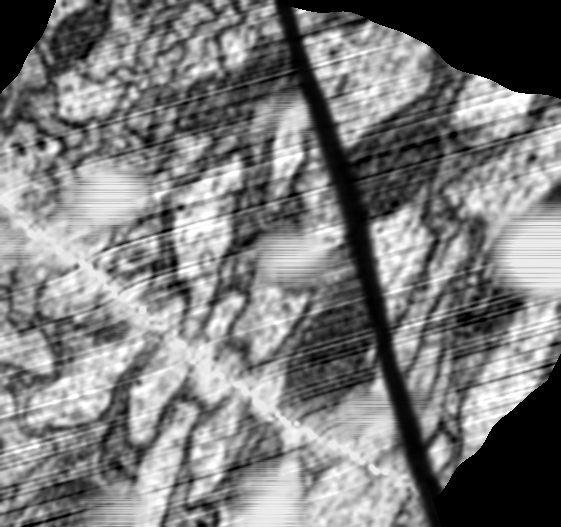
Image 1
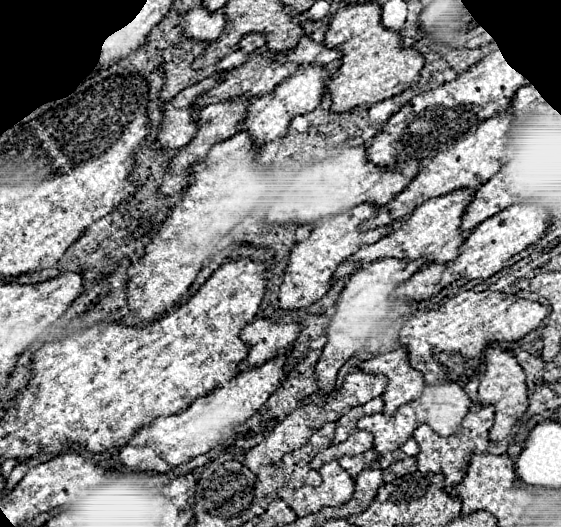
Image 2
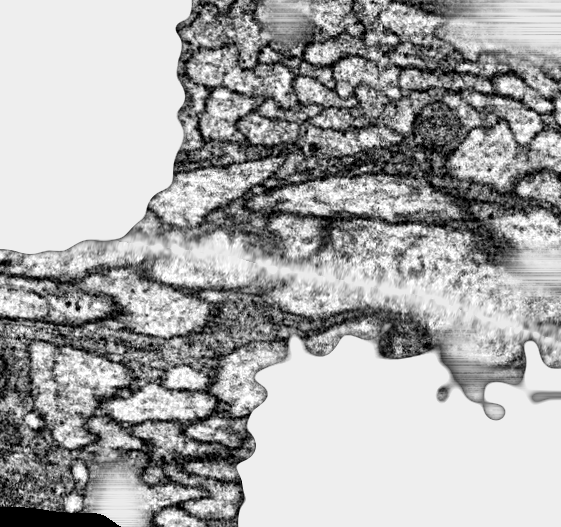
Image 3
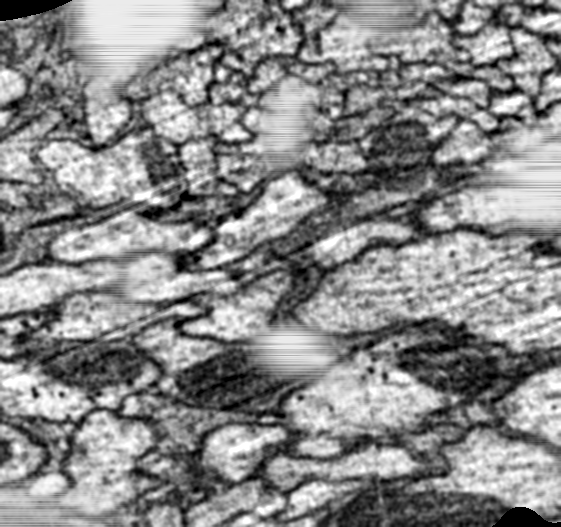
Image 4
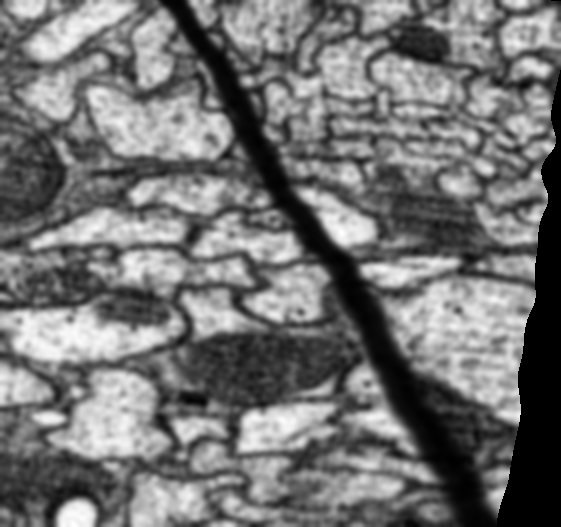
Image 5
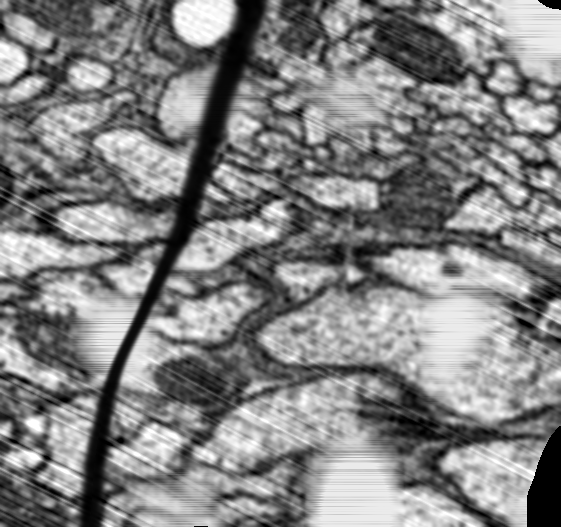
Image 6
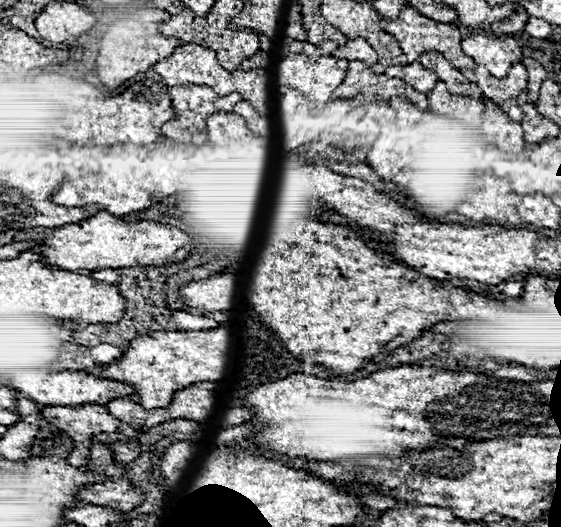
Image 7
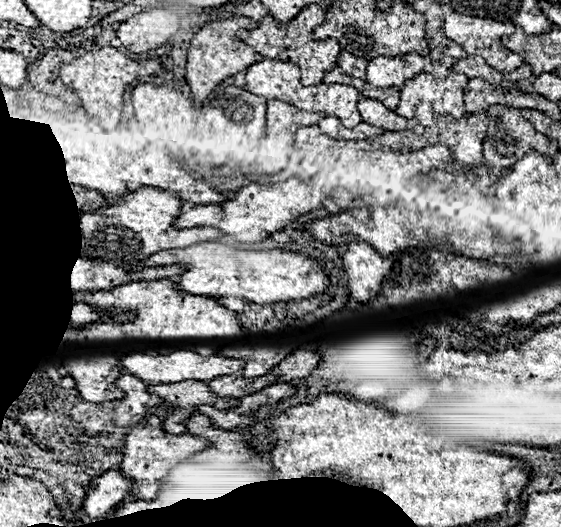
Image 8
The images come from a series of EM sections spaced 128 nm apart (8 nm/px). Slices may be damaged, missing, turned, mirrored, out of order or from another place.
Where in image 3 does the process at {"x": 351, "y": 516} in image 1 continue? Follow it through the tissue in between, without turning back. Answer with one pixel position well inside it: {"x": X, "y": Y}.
{"x": 69, "y": 382}

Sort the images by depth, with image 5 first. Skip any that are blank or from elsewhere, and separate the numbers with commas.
5, 1, 4, 6, 2, 3, 8, 7

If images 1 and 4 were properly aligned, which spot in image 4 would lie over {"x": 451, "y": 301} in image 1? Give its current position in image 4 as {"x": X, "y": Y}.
{"x": 401, "y": 487}

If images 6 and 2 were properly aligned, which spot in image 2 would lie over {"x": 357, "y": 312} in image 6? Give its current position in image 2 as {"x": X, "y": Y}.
{"x": 192, "y": 365}

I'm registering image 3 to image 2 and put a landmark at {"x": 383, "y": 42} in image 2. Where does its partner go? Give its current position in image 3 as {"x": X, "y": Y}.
{"x": 70, "y": 398}

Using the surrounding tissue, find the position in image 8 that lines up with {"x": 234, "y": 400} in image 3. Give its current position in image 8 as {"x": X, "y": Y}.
{"x": 278, "y": 357}

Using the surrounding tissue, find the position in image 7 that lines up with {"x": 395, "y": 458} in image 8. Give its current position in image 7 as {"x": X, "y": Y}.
{"x": 257, "y": 473}

